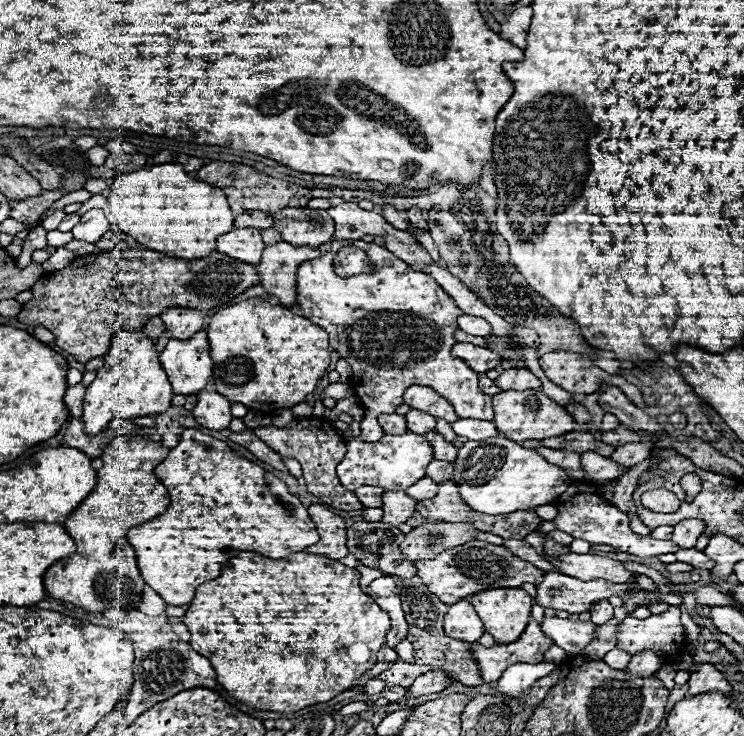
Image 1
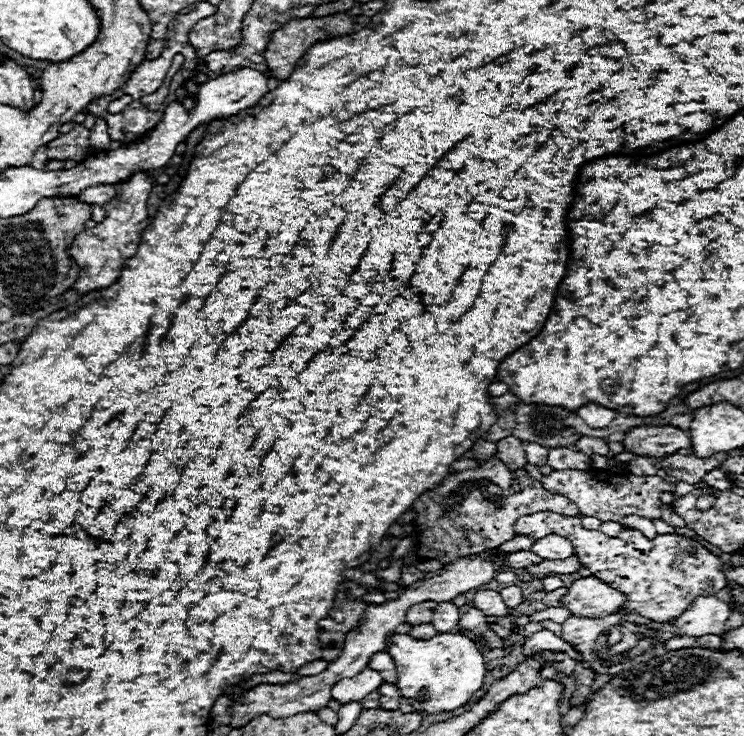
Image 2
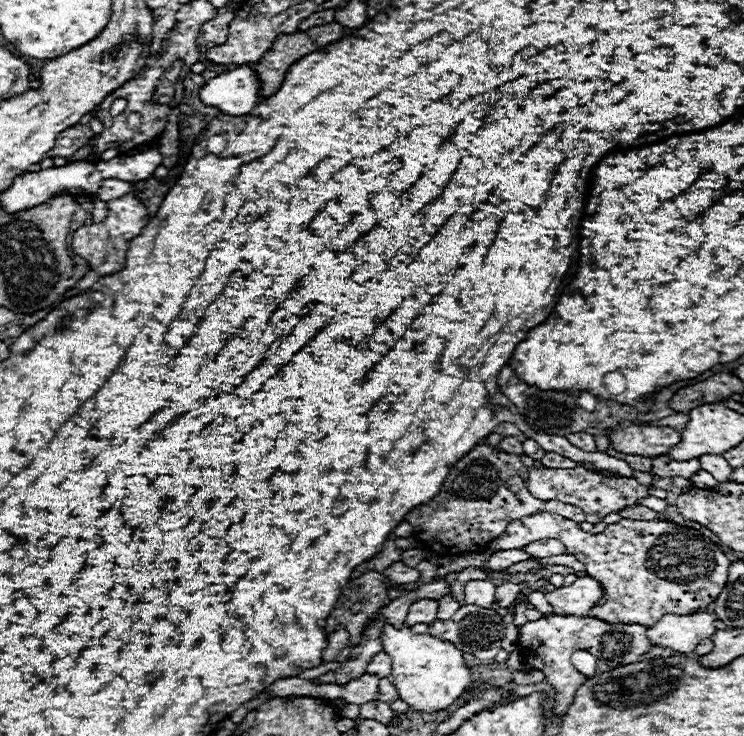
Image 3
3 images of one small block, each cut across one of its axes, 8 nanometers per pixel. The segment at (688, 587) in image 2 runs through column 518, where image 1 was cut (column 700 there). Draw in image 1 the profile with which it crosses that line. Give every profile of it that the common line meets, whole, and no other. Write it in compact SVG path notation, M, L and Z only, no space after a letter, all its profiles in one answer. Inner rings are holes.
M686 518L682 522L678 522L674 526L674 536L672 540L680 546L680 548L694 548L698 536L704 532L706 524L700 520L700 518Z

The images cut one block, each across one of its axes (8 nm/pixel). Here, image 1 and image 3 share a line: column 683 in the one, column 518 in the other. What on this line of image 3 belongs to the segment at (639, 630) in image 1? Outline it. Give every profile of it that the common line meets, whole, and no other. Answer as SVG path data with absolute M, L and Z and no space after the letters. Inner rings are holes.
M548 614L548 616L542 616L540 620L532 620L532 622L528 620L526 624L518 626L518 652L524 664L540 670L546 676L544 682L548 682L556 692L552 718L560 718L568 710L568 706L574 700L574 692L586 682L586 676L580 674L570 662L572 652L586 650L586 648L592 652L592 656L598 662L596 672L608 672L612 668L636 662L638 656L648 652L652 646L646 638L646 626L640 626L640 624L630 624L630 626L606 624L594 618Z

